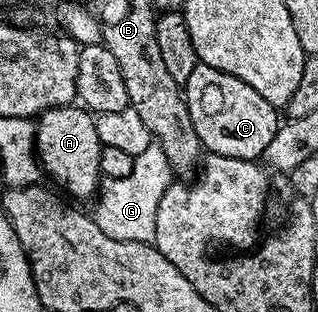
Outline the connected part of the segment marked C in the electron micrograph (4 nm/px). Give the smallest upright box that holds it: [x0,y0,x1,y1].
[184,62,280,160]

